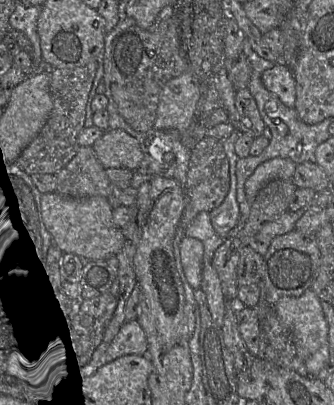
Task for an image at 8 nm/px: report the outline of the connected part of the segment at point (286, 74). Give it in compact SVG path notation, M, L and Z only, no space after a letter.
M276 63L261 75L265 88L275 94L288 108L294 108L296 93L292 71L284 64Z

